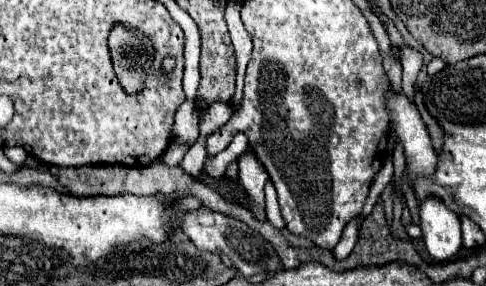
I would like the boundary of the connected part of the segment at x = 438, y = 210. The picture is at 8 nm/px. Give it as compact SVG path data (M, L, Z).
M425 197L417 203L419 227L427 251L437 261L449 261L461 249L461 223L459 215L451 211L441 199Z

